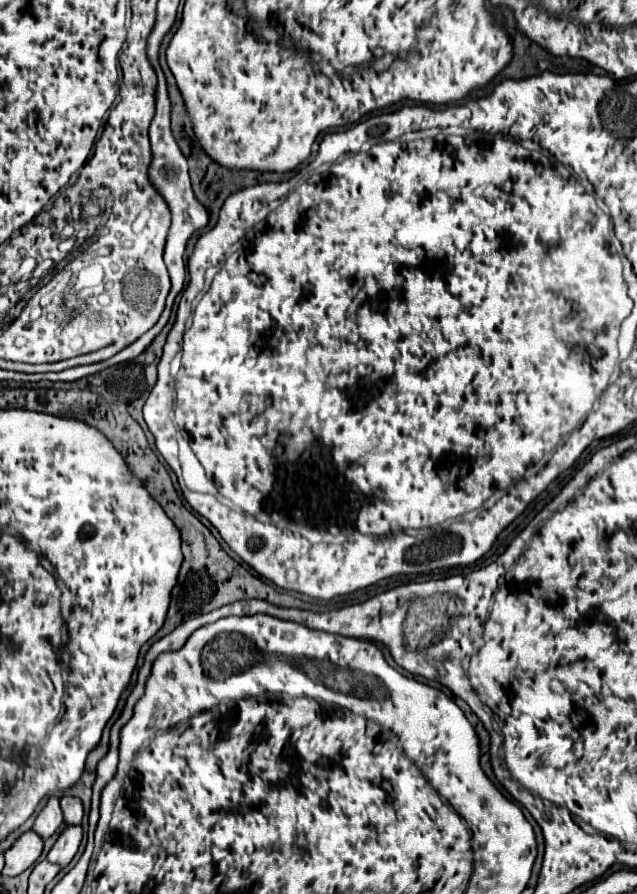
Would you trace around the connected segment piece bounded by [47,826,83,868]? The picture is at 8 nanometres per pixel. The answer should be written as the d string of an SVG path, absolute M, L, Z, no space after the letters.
M67 826L61 836L57 838L57 842L53 844L53 848L47 854L47 860L53 864L59 864L61 868L65 868L73 856L77 854L77 848L81 844L81 826Z

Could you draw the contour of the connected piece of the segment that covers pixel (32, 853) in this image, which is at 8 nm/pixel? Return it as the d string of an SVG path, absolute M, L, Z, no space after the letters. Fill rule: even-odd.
M25 832L7 852L5 852L5 868L3 876L19 876L27 868L31 868L41 856L43 840L33 832Z

